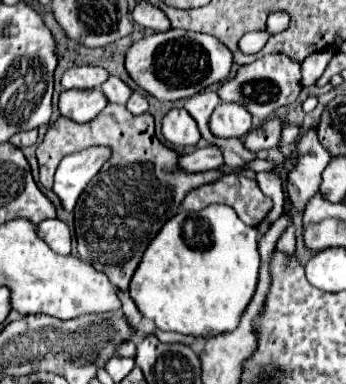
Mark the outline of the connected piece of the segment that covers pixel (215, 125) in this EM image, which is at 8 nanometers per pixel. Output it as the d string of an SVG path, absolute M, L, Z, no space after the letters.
M220 104L210 116L210 132L216 138L242 138L252 126L250 112L240 104Z

